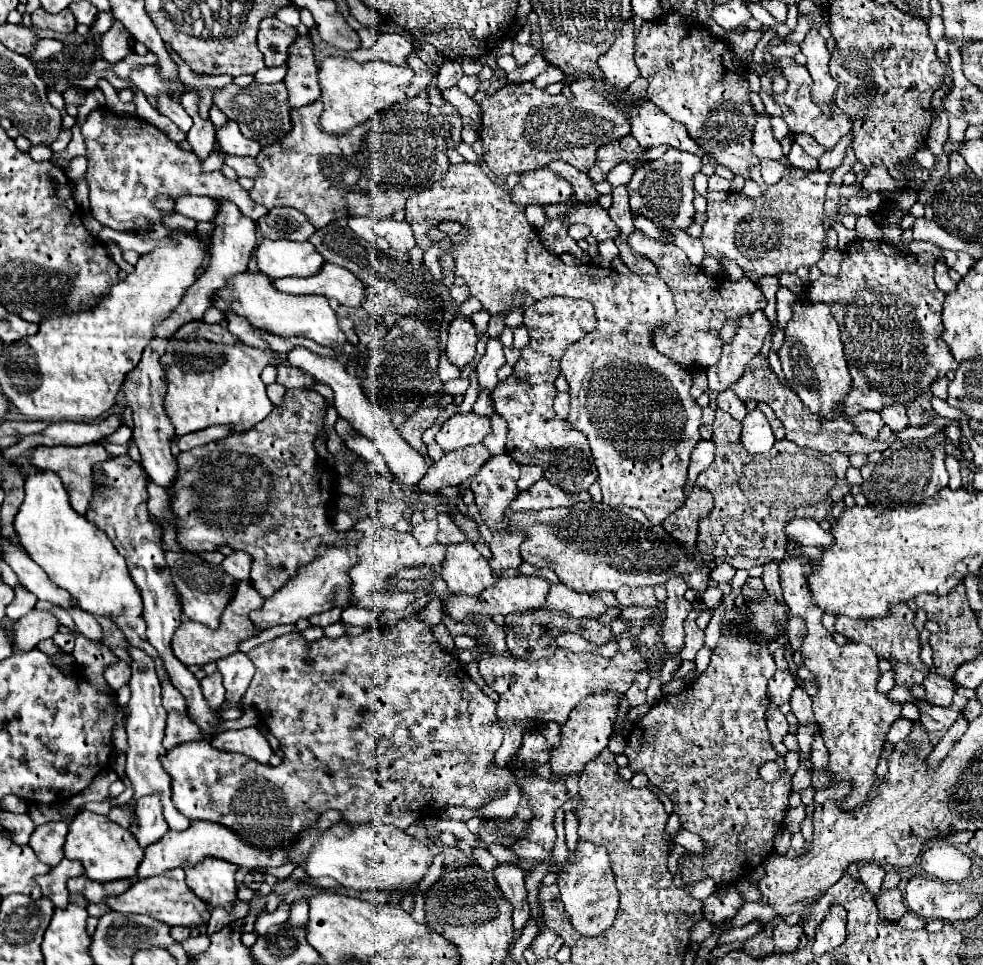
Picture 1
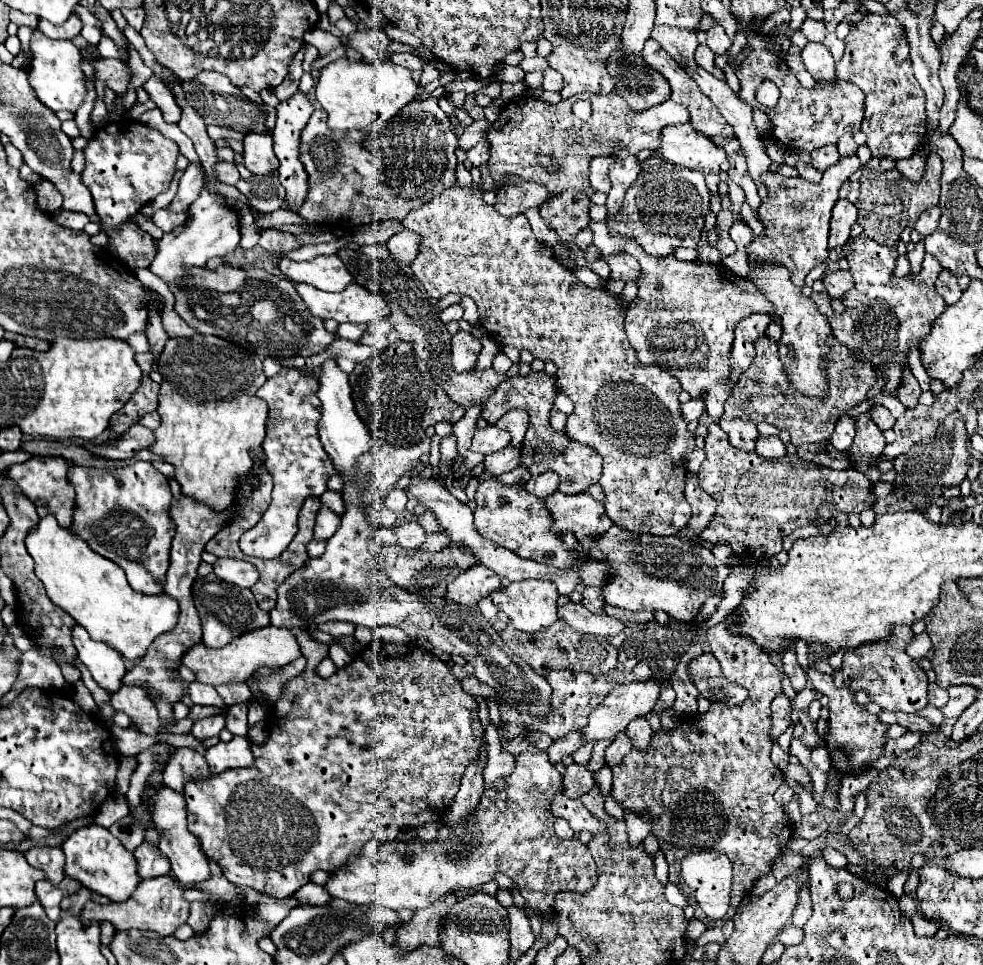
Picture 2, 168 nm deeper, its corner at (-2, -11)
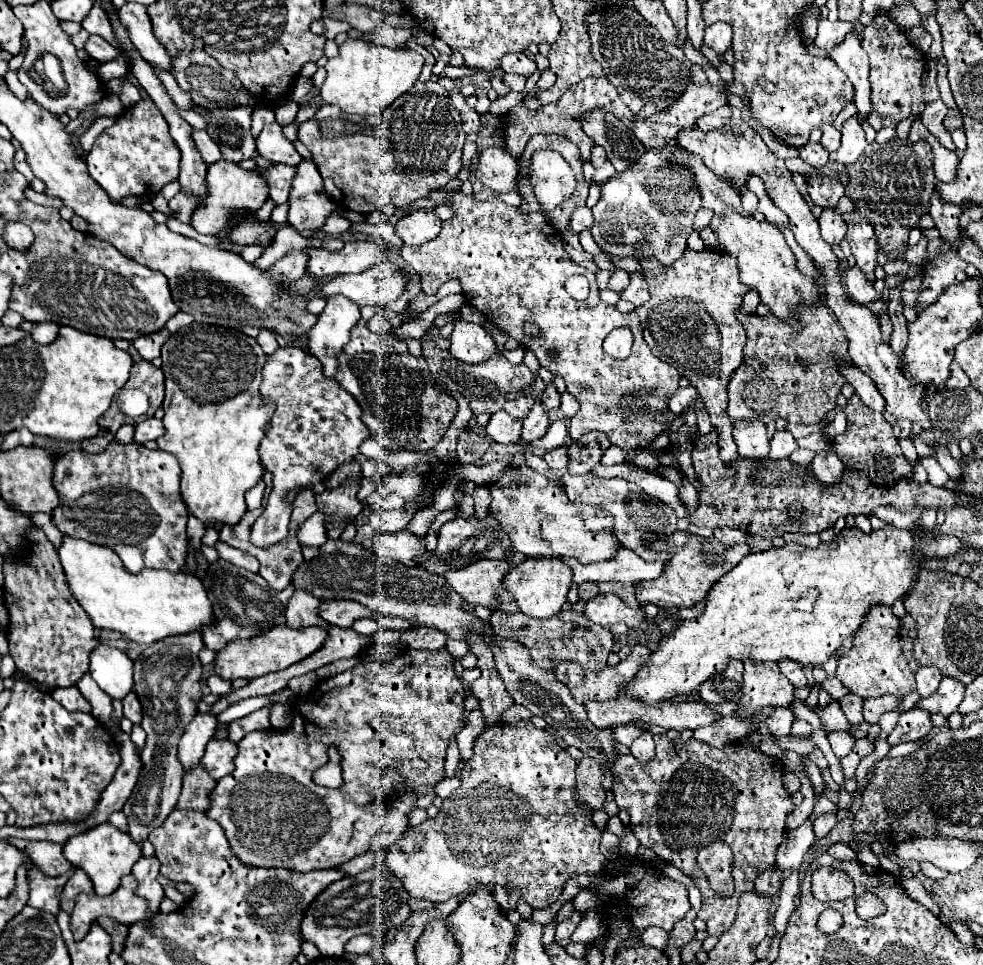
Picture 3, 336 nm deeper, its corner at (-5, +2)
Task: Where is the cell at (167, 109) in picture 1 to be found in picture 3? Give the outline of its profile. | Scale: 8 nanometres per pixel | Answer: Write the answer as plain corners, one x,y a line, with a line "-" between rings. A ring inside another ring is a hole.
127,2
123,8
117,10
117,14
119,14
119,20
125,24
125,28
129,28
133,46
141,52
141,56
145,56
145,60
149,60
149,64
153,64
155,68
169,72
171,58
167,56
165,48
161,48
161,44
153,36
147,8
143,4

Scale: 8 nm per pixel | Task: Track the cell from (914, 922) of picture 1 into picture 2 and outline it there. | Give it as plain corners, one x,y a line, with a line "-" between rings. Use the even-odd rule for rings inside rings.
912,915
910,919
912,919
912,925
914,925
914,933
918,937
932,937
932,935
936,935
936,931
938,931
936,923
926,921
926,917
922,917
922,915

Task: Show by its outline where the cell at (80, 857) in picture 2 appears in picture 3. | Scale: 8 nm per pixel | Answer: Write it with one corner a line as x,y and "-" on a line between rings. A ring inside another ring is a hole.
107,822
83,832
81,836
71,836
71,840
63,846
63,856
91,878
97,896
107,896
119,888
121,878
129,874
133,864
141,858
141,848
127,832
121,832

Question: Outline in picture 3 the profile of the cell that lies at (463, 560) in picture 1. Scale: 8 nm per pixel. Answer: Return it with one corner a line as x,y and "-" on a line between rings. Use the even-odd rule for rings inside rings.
479,560
459,570
449,570
445,580
465,596
469,604
481,604
491,610
497,610
501,604
513,600
509,592
501,588
501,574
505,574
511,566
505,560

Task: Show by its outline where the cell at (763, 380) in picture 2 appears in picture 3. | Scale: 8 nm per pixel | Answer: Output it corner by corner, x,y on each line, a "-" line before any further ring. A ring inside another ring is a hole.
829,306
805,308
805,328
801,328
801,332
793,332
789,324
777,320
773,314
741,316
741,312
737,312
737,318
747,332
747,348
745,364
733,372
727,386
727,414
731,418
761,420
767,424
781,416
797,424
815,424
835,408
835,400
847,384
835,356
841,356
851,366
853,362
847,352
849,340

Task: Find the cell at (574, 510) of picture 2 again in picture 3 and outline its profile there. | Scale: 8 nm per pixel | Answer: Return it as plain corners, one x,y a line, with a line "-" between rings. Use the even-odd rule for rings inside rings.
587,472
581,476
567,476
563,480
563,484
565,484
565,492
573,504
595,506
595,508
601,508
613,516
613,522
615,522
613,536
625,548
631,548
635,554
639,554
645,560
669,560
665,554
647,552
643,546
643,540
651,540
651,538
657,538
665,532
677,530
679,518
675,516
675,510
671,506
667,506
659,498
649,496
645,492
629,492
627,480
623,480
623,478
601,478
593,472

